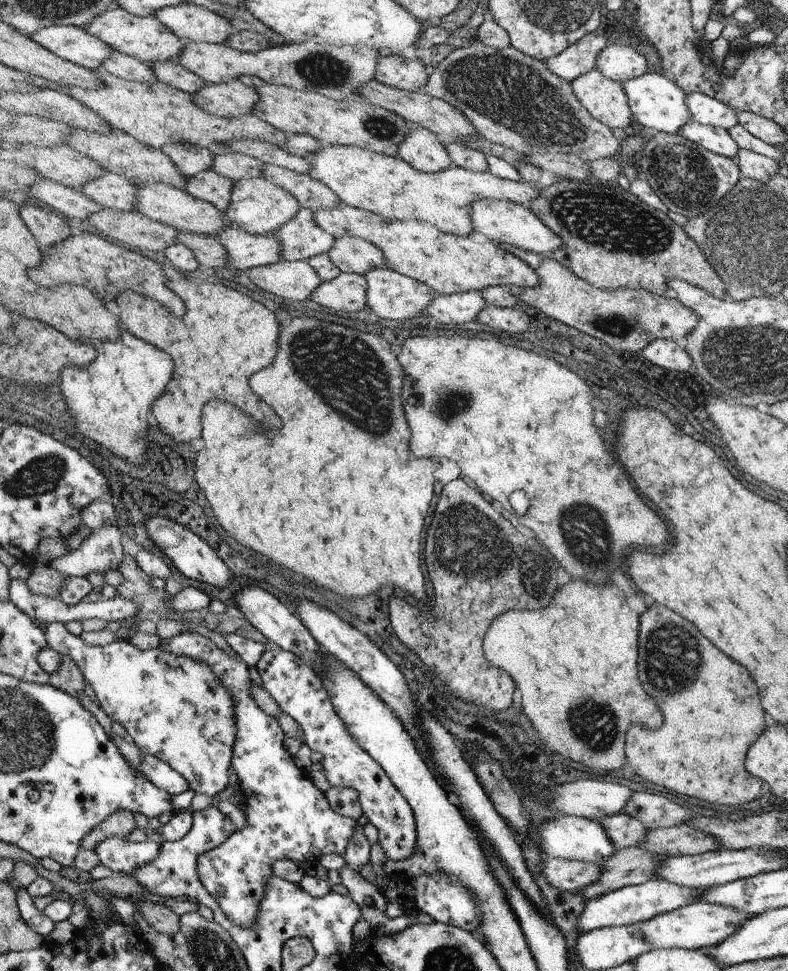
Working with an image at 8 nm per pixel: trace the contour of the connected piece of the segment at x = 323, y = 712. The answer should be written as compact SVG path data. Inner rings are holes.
M278 646L269 647L255 665L263 687L272 695L282 711L290 714L303 730L303 740L322 754L324 774L332 787L353 788L358 791L361 809L378 830L378 844L385 850L387 860L411 857L416 846L416 823L411 806L397 791L382 767L356 743L338 718L321 678L292 651Z

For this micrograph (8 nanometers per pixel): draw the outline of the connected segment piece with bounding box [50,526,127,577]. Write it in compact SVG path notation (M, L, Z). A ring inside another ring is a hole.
M117 526L91 531L80 550L68 553L50 565L68 577L86 577L94 573L104 575L118 570L127 555L122 533Z

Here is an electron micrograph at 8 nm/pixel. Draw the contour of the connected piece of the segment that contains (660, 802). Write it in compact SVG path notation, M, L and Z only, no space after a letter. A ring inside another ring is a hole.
M637 791L632 795L623 812L642 821L645 828L649 829L683 825L693 818L688 808L662 794Z

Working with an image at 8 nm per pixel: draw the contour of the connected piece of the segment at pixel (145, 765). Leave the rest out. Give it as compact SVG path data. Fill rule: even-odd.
M142 753L140 772L148 777L156 786L167 790L168 794L176 796L190 788L190 783L178 771L175 771L168 763L162 762L159 758Z

